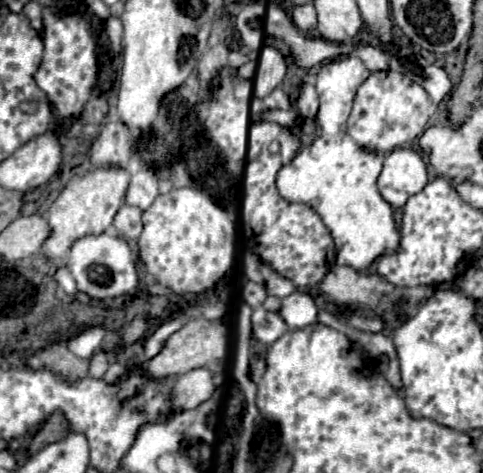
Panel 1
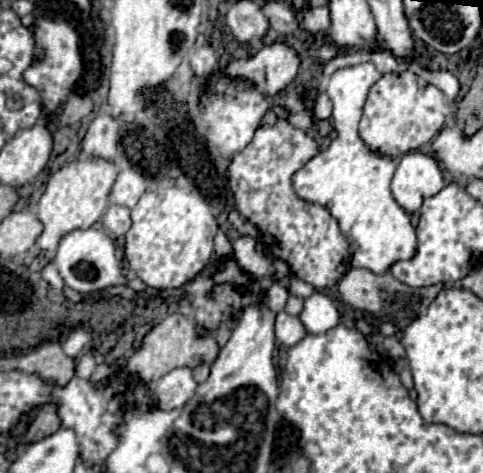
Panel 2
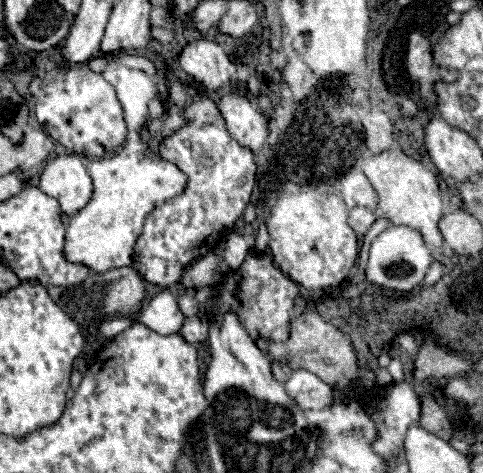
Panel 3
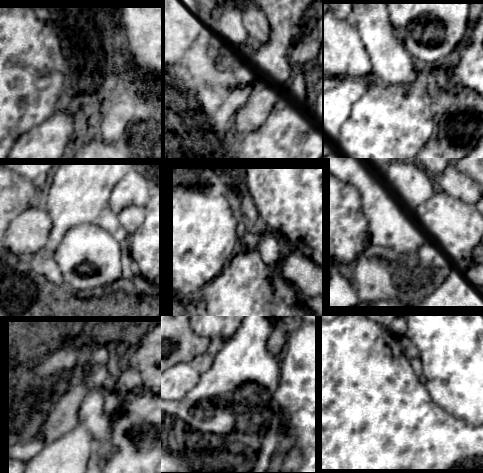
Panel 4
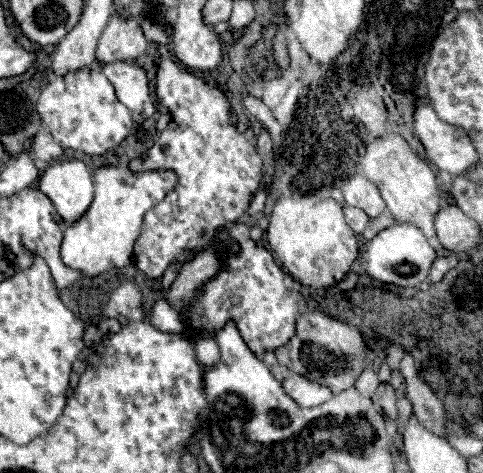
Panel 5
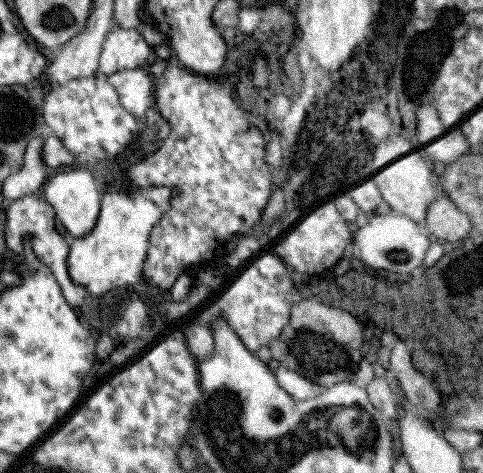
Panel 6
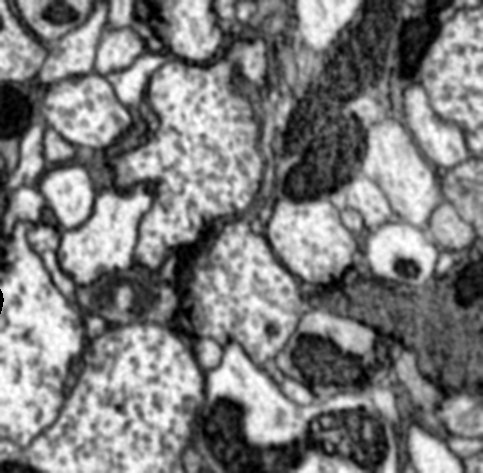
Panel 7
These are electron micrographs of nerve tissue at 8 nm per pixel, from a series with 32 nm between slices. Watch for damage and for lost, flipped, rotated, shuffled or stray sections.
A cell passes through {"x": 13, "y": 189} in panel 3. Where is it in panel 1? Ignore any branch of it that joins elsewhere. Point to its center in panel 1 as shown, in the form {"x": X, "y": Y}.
{"x": 475, "y": 196}

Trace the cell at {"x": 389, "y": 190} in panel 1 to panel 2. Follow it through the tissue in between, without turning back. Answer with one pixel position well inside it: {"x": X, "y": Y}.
{"x": 417, "y": 176}

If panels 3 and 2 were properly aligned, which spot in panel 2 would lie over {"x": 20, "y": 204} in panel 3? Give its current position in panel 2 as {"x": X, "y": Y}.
{"x": 462, "y": 204}

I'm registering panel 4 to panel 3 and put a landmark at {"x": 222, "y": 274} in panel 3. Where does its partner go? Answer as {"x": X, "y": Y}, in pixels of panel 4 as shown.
{"x": 282, "y": 275}

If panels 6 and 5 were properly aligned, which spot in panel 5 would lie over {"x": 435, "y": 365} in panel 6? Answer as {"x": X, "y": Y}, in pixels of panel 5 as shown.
{"x": 442, "y": 375}

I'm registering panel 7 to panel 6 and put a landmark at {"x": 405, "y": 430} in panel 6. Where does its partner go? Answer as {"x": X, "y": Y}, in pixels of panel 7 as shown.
{"x": 409, "y": 436}

